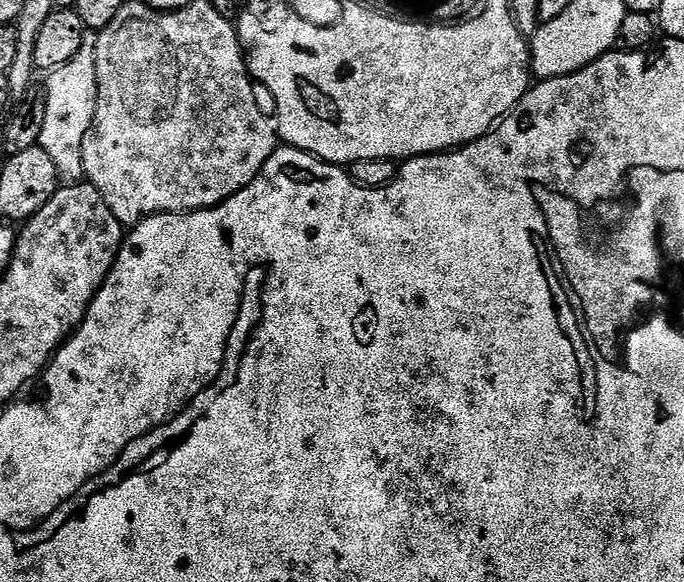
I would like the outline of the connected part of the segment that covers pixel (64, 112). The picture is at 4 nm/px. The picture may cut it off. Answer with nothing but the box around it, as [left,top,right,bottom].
[38,42,98,182]

